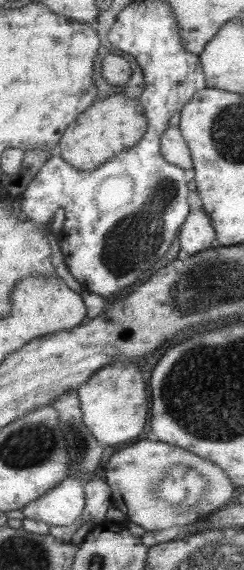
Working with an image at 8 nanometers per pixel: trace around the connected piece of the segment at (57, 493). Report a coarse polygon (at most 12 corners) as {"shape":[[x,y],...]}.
{"shape":[[69,477],[29,503],[24,518],[82,524],[85,481]]}

